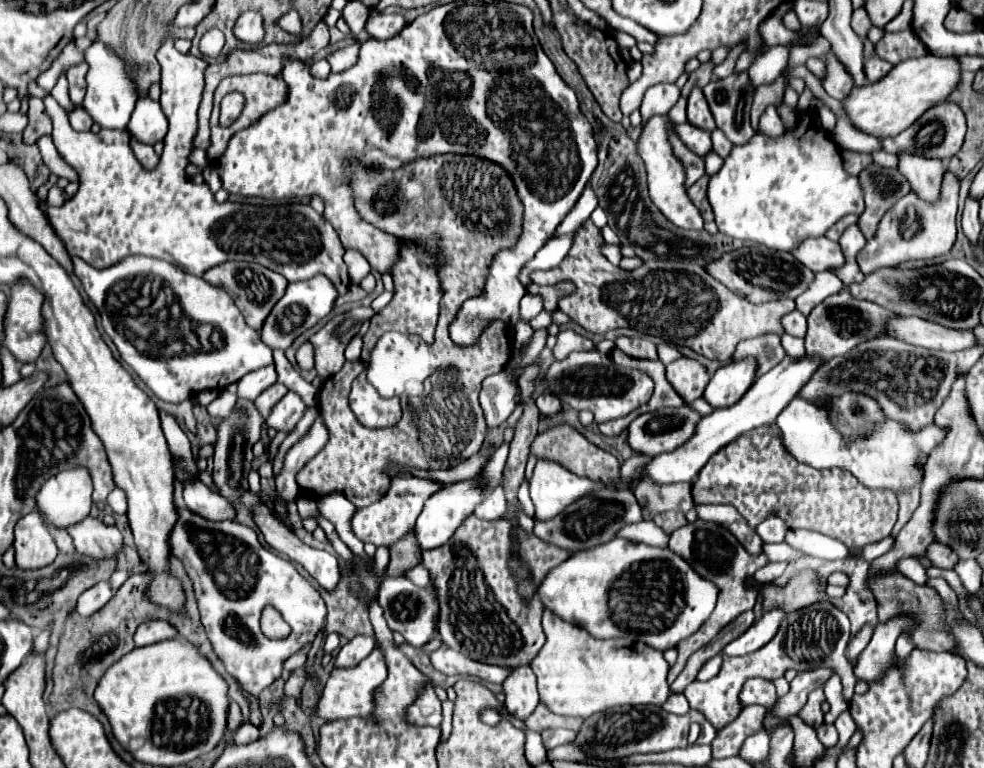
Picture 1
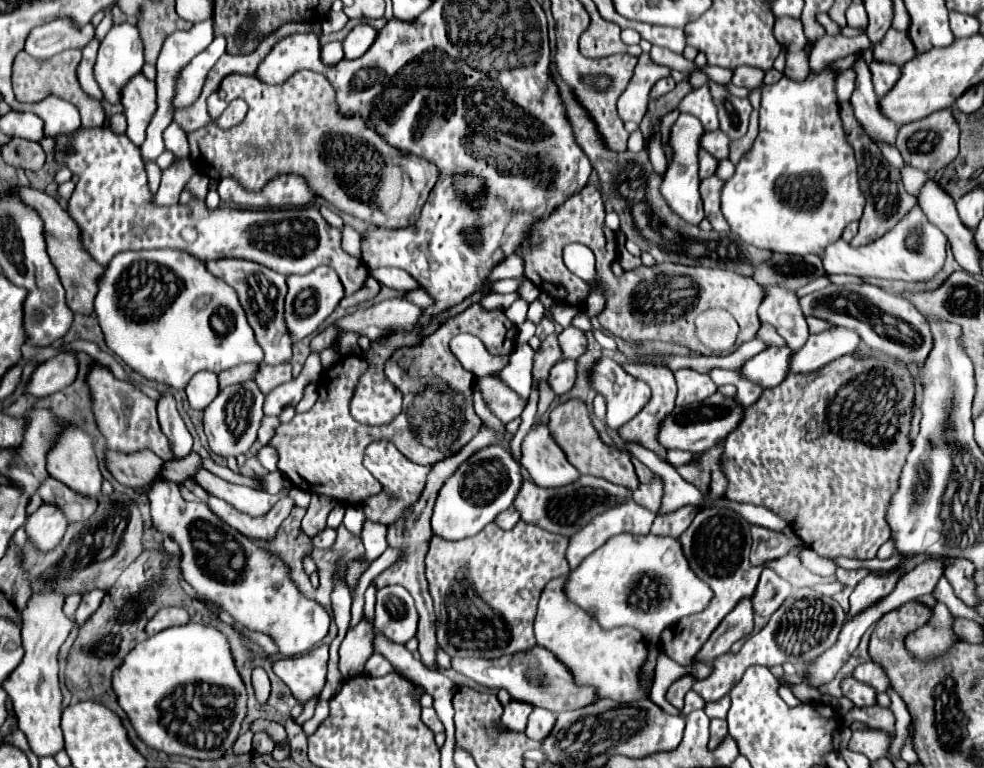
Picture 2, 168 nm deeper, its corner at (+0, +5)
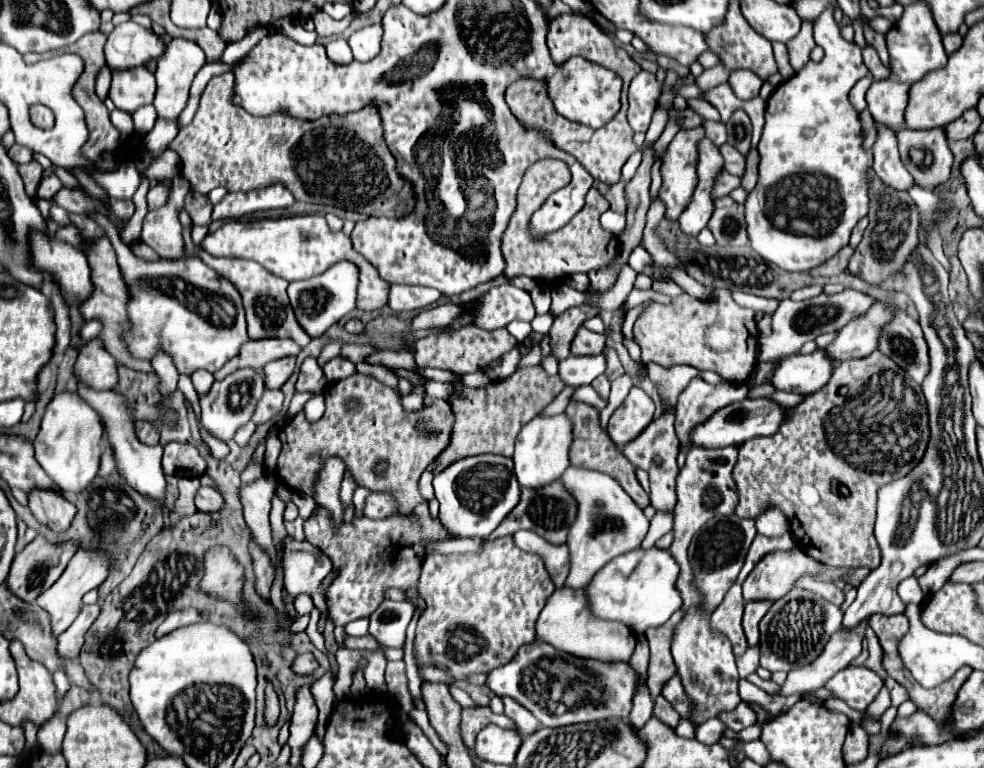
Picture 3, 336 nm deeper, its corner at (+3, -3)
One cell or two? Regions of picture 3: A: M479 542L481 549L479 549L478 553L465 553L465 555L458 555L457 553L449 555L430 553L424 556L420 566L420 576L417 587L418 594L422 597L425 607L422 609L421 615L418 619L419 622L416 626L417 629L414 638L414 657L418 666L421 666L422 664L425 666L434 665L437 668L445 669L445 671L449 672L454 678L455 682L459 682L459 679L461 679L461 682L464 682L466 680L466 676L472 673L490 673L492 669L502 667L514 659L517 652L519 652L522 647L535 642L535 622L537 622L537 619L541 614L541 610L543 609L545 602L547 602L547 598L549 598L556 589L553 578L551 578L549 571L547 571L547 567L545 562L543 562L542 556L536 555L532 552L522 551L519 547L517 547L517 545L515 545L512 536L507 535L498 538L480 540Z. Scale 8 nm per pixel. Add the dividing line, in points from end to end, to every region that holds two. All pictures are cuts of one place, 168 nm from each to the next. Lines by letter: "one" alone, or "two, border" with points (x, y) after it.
A: one

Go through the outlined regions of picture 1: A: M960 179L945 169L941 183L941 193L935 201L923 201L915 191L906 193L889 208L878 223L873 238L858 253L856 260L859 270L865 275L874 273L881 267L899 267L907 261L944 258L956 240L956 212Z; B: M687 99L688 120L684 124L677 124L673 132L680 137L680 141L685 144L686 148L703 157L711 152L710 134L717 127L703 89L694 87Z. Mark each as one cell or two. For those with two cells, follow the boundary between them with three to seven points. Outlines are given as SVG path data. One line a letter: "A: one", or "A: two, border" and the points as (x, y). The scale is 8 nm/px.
A: one
B: two, border (687, 122), (699, 127), (711, 132)

